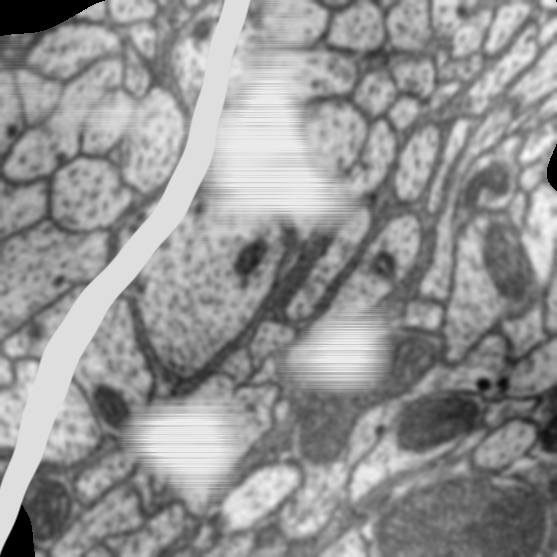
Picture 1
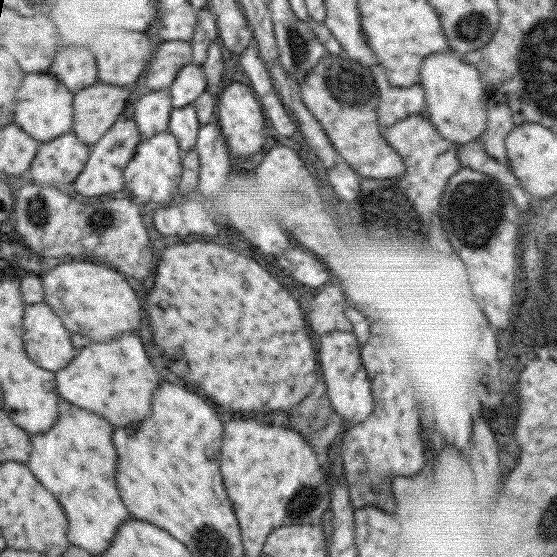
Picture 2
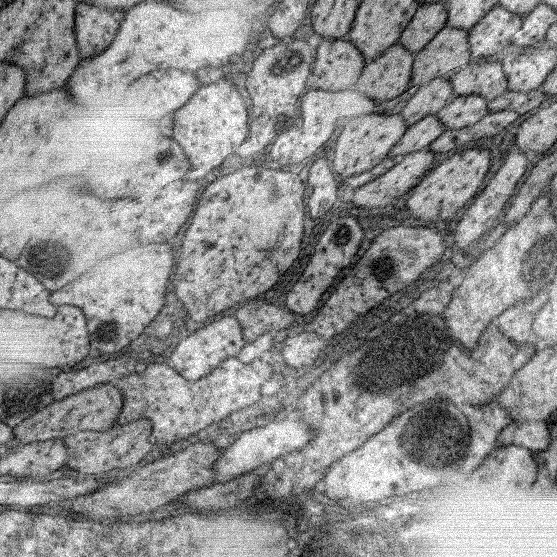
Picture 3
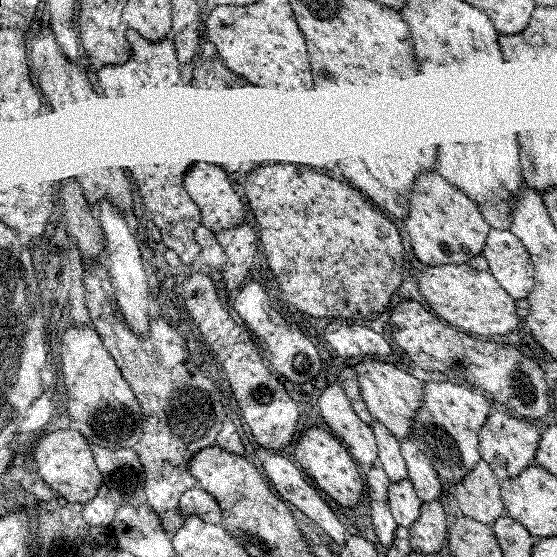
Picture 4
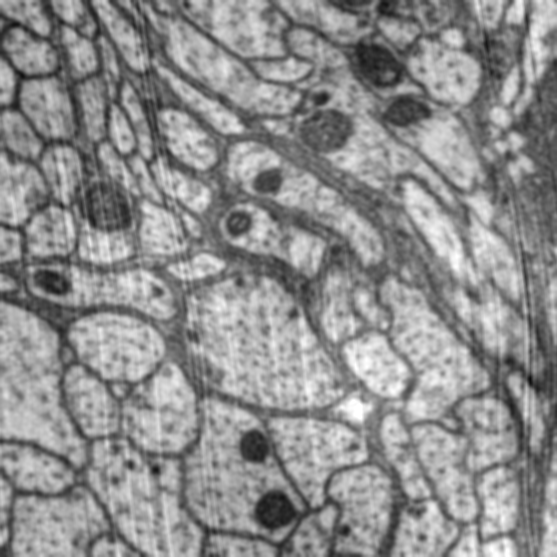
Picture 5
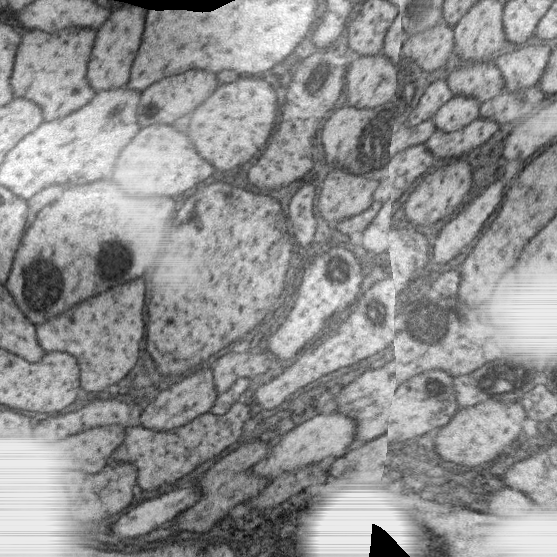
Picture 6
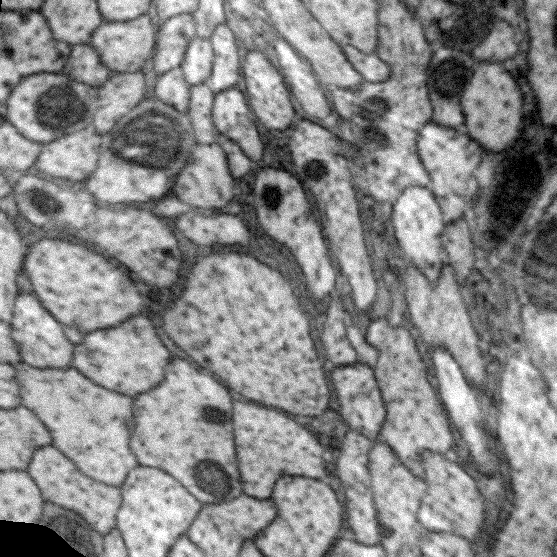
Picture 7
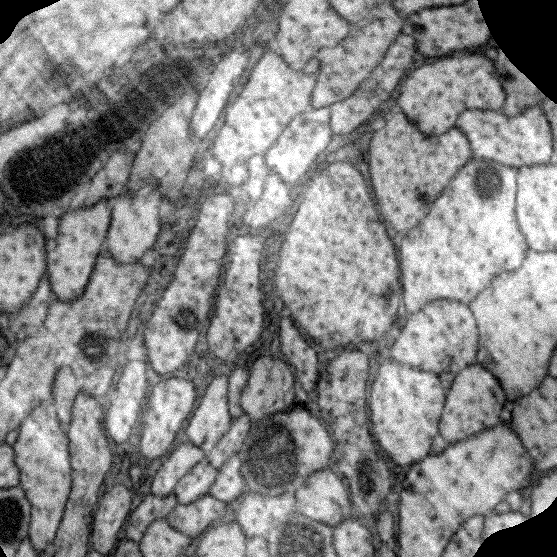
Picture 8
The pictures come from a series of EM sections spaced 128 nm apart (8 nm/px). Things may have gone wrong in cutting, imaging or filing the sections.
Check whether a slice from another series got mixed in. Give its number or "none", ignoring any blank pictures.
none

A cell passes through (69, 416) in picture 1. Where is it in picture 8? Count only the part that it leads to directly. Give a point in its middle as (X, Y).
(433, 95)

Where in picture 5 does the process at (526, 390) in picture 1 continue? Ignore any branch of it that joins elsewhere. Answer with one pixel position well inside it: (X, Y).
(301, 0)

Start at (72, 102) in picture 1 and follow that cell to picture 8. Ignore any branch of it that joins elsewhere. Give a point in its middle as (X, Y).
(440, 492)

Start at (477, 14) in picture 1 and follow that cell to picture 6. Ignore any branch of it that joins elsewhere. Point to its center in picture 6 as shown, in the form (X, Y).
(521, 71)

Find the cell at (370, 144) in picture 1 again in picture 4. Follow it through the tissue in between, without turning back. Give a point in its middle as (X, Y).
(390, 460)

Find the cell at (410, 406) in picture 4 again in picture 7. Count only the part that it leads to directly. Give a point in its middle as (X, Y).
(206, 181)

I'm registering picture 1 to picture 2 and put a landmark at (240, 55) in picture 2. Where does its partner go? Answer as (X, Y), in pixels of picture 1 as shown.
(466, 115)

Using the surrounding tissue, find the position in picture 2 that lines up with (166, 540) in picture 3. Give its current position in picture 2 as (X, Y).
(516, 489)

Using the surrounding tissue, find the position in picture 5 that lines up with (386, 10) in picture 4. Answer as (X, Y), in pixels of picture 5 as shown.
(223, 534)

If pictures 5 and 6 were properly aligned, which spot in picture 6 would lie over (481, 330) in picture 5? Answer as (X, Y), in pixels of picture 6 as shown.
(195, 481)

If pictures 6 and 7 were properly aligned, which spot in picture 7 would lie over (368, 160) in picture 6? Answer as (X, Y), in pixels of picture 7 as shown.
(159, 155)

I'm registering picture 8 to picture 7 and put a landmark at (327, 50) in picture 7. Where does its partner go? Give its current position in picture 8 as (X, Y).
(82, 421)

